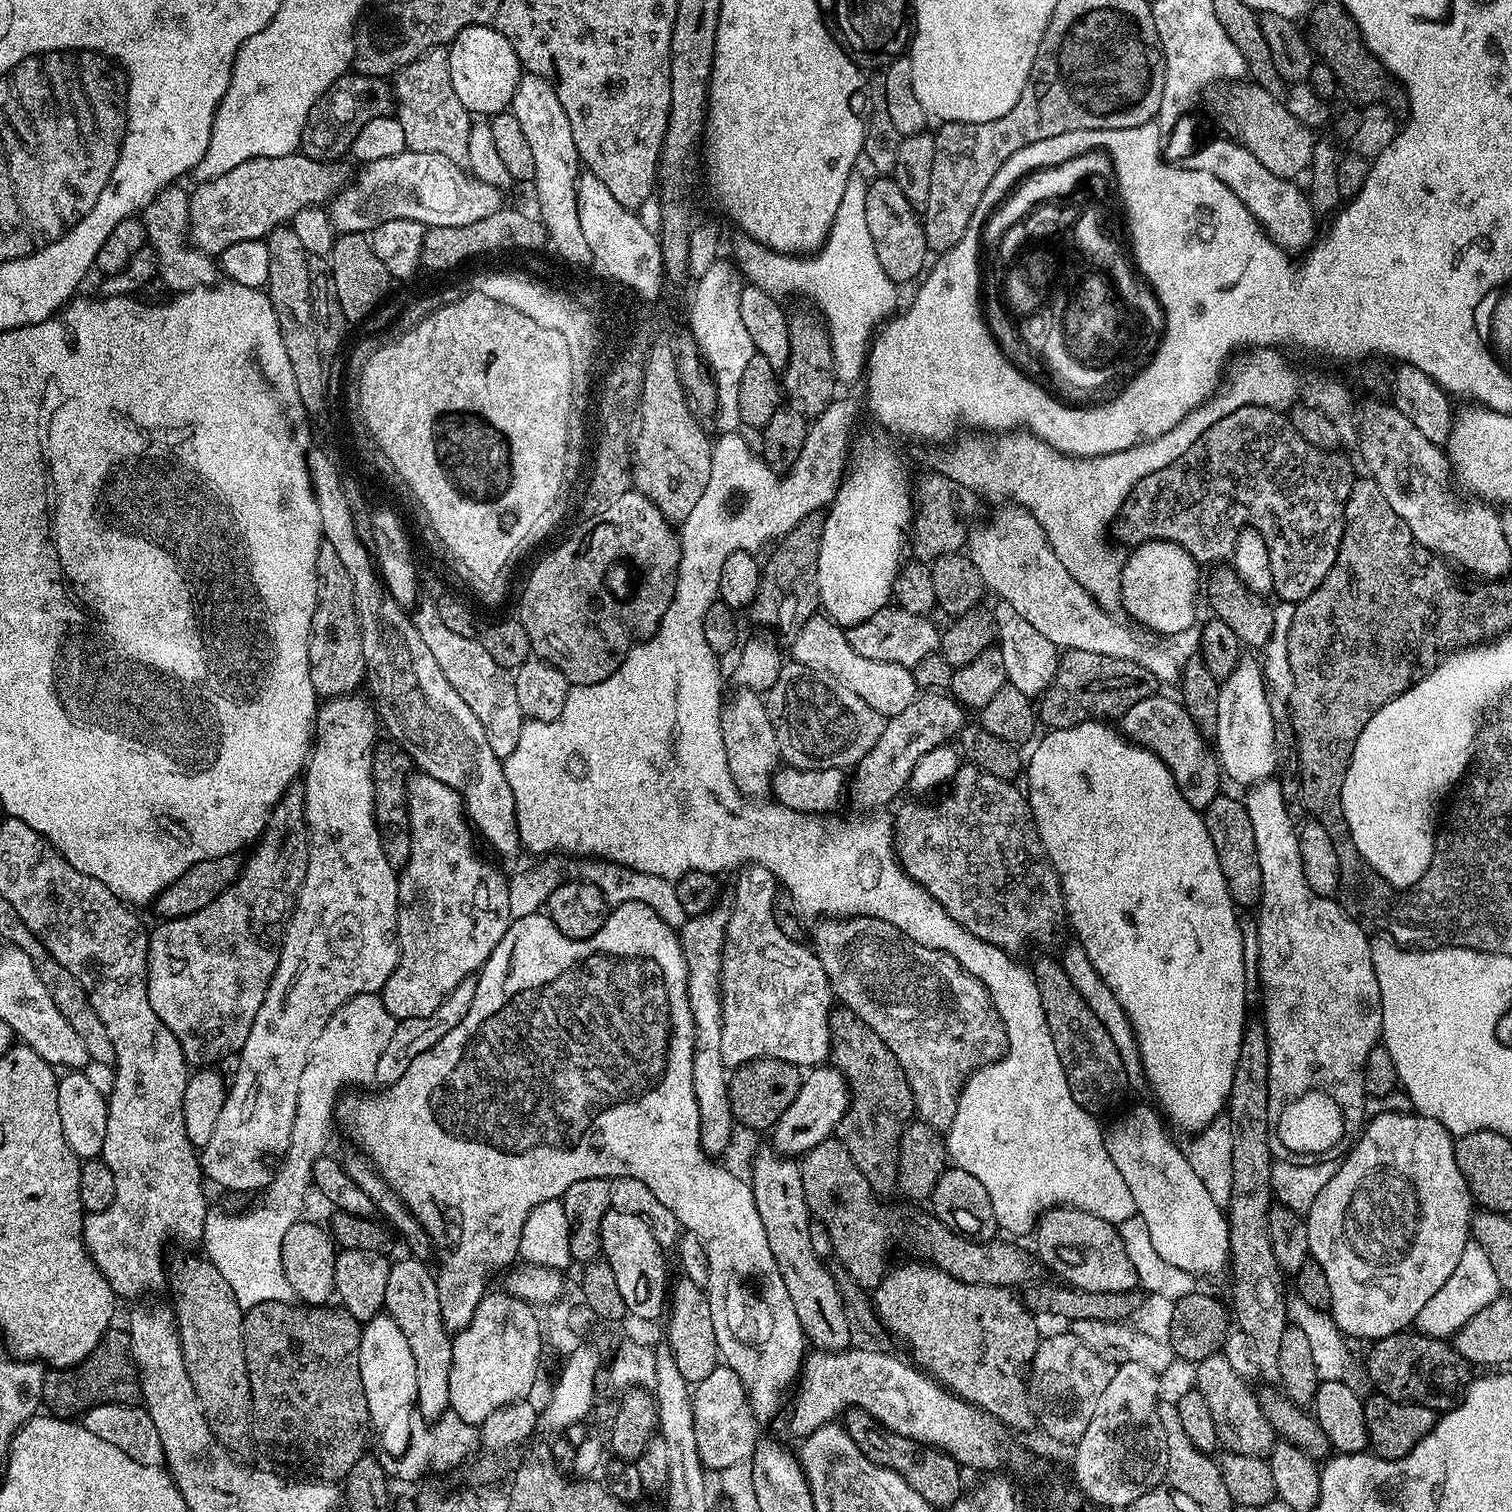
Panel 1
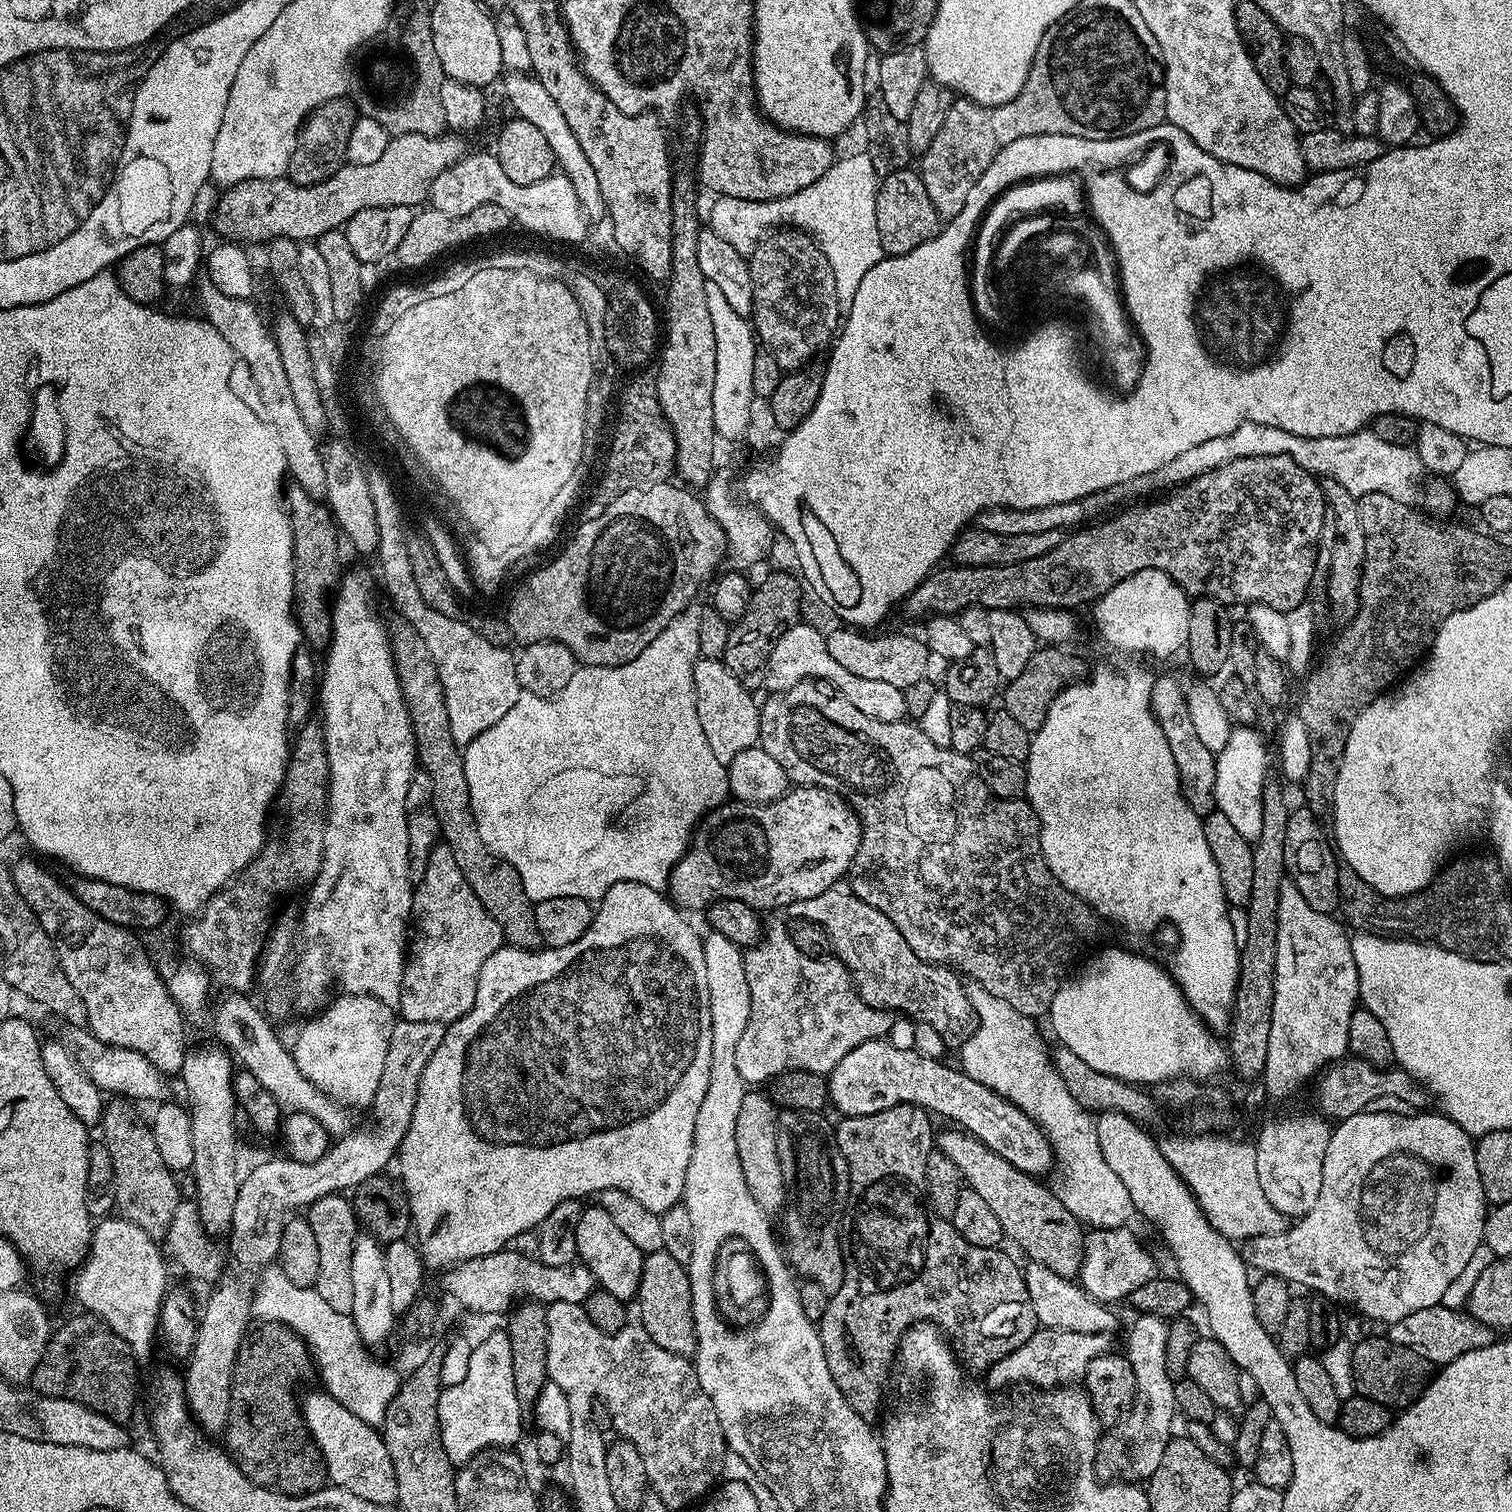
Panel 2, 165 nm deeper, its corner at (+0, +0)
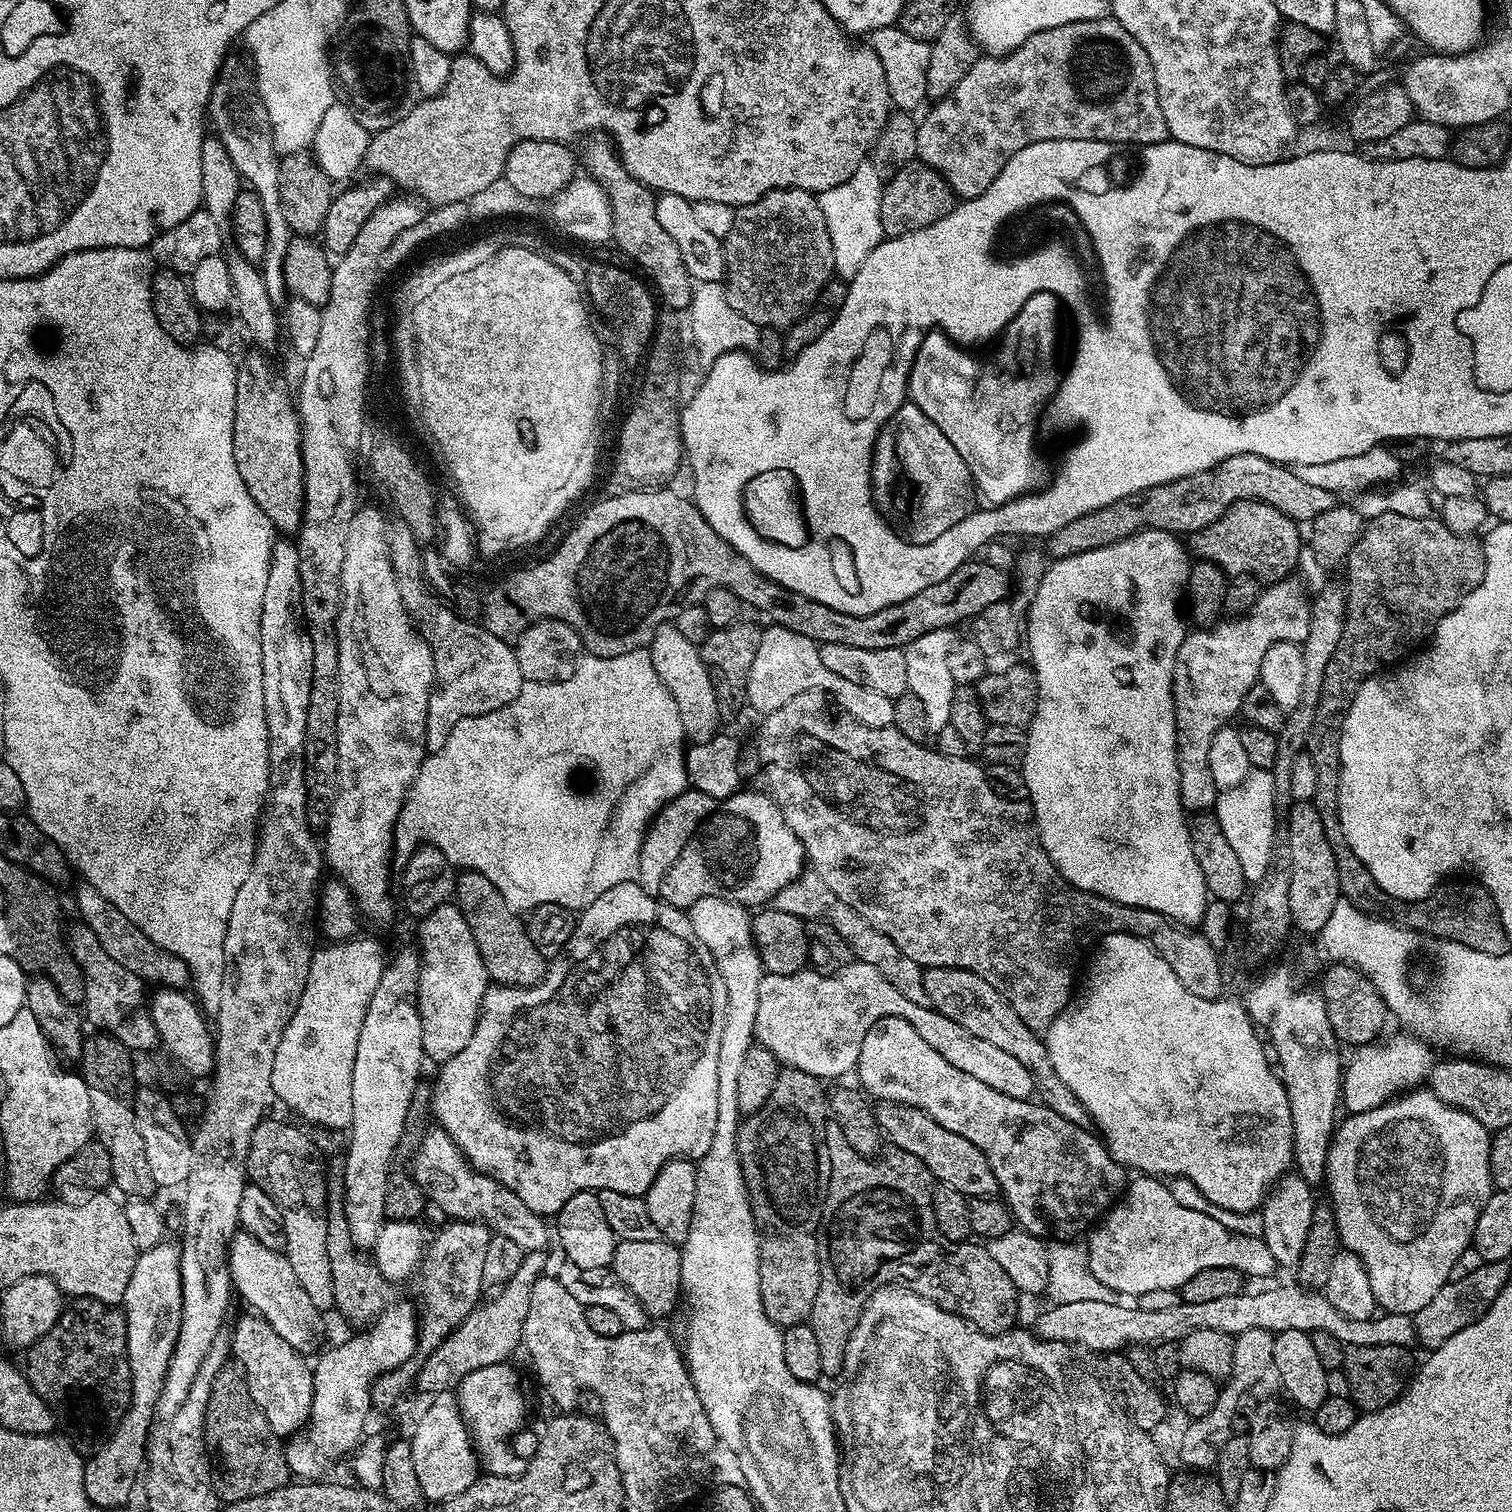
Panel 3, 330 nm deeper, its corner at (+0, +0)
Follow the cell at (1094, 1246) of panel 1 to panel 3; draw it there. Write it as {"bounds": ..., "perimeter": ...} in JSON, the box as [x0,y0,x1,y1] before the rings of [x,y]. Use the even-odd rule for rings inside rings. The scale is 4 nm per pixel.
{"bounds":[875,1102,994,1198],"perimeter":[[[880,1102],[875,1105],[876,1120],[880,1123],[881,1133],[890,1139],[895,1147],[906,1150],[906,1154],[914,1154],[926,1170],[930,1170],[933,1181],[954,1186],[964,1196],[975,1198],[978,1196],[992,1196],[994,1179],[990,1170],[990,1162],[986,1162],[986,1154],[962,1138],[962,1134],[954,1134],[954,1130],[946,1130],[946,1126],[938,1126],[930,1114],[918,1110],[914,1106],[905,1104],[890,1104]]]}

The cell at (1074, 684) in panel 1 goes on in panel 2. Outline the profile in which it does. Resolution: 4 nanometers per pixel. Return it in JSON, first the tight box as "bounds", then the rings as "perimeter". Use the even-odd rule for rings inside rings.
{"bounds":[1003,646,1086,734],"perimeter":[[[1064,646],[1037,647],[1036,652],[1026,663],[1026,668],[1022,670],[1022,674],[1019,674],[1016,680],[1007,681],[1003,689],[1003,711],[1008,712],[1010,718],[1018,718],[1018,723],[1026,726],[1028,732],[1035,734],[1042,726],[1042,722],[1046,722],[1048,707],[1052,705],[1060,689],[1085,679],[1086,668],[1084,672],[1083,658],[1067,652],[1068,650]]]}

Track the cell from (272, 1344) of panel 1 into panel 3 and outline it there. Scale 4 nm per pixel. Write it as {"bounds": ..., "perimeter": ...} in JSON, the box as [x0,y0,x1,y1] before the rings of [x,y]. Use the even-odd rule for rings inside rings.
{"bounds":[204,1362,289,1504],"perimeter":[[[229,1362],[214,1378],[214,1386],[210,1390],[210,1402],[206,1410],[204,1435],[208,1438],[208,1447],[214,1457],[214,1483],[221,1501],[233,1504],[242,1498],[258,1498],[258,1494],[270,1494],[270,1490],[281,1488],[289,1483],[288,1453],[281,1437],[266,1422],[266,1414],[250,1398],[248,1383],[244,1381],[244,1371],[235,1363]]]}

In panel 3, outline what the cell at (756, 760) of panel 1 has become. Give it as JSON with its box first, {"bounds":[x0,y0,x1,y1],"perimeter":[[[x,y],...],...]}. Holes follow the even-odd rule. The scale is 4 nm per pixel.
{"bounds":[650,622,722,742],"perimeter":[[[669,622],[663,624],[654,634],[650,651],[654,670],[658,670],[658,678],[664,683],[666,690],[670,690],[678,706],[685,737],[689,741],[699,742],[717,735],[716,723],[721,723],[722,720],[720,701],[716,698],[714,677],[700,656],[699,647],[686,642],[686,638],[682,638],[682,633],[676,629],[675,623]]]}

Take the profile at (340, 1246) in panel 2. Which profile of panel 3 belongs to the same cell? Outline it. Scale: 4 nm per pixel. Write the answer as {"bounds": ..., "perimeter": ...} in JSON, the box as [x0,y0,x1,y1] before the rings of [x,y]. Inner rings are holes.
{"bounds":[248,1118,334,1310],"perimeter":[[[265,1118],[261,1120],[260,1125],[254,1130],[252,1135],[252,1145],[248,1151],[248,1180],[251,1183],[262,1186],[262,1190],[266,1190],[266,1194],[270,1194],[270,1198],[274,1198],[274,1206],[278,1206],[278,1210],[282,1214],[282,1226],[284,1227],[284,1251],[283,1254],[289,1260],[291,1269],[294,1270],[295,1277],[298,1278],[299,1285],[306,1290],[311,1297],[311,1301],[321,1310],[331,1309],[334,1305],[334,1274],[330,1272],[330,1253],[326,1250],[326,1226],[328,1225],[328,1182],[326,1179],[326,1160],[320,1157],[320,1148],[303,1132],[300,1128],[295,1128],[292,1124],[287,1124],[284,1120],[271,1120]]]}

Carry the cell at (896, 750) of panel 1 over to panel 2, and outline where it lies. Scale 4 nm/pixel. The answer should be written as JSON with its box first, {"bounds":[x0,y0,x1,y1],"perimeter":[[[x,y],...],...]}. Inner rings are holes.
{"bounds":[666,786,862,910],"perimeter":[[[796,786],[788,791],[785,796],[769,804],[725,802],[713,808],[712,811],[707,812],[704,815],[704,819],[696,825],[692,833],[692,842],[689,844],[688,849],[685,850],[684,857],[677,862],[674,870],[668,875],[666,892],[672,903],[681,910],[689,910],[688,908],[700,908],[700,910],[704,910],[716,900],[737,900],[738,902],[746,902],[750,907],[757,910],[765,910],[764,908],[780,908],[780,910],[786,910],[794,902],[806,902],[806,898],[818,898],[818,894],[837,887],[843,881],[840,879],[843,876],[845,879],[849,875],[854,854],[858,854],[862,820],[858,815],[857,809],[855,812],[838,793],[832,791],[836,790],[828,786]]]}

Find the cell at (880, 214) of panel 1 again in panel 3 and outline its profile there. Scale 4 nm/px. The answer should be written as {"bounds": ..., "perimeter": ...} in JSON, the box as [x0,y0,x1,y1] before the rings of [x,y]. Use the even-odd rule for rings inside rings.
{"bounds":[880,158,958,238],"perimeter":[[[917,158],[902,166],[902,170],[898,170],[898,174],[894,174],[894,178],[884,184],[880,203],[882,230],[885,237],[891,238],[905,236],[926,226],[934,226],[934,222],[946,218],[946,214],[950,214],[957,203],[958,197],[946,178],[942,178],[938,170],[926,166]]]}

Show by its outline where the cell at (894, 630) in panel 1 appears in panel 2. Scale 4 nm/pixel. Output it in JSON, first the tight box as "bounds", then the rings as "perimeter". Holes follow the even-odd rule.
{"bounds":[824,626,930,688],"perimeter":[[[839,626],[840,628],[836,628],[831,633],[830,631],[825,635],[824,641],[826,642],[826,650],[830,650],[830,655],[837,660],[838,663],[845,670],[850,670],[850,674],[858,674],[858,678],[874,678],[874,682],[890,682],[890,686],[898,686],[899,688],[909,688],[910,686],[914,686],[914,682],[918,682],[919,680],[925,679],[926,673],[924,672],[928,668],[928,660],[930,661],[930,653],[928,651],[928,645],[925,643],[923,639],[919,635],[916,636],[907,636],[904,632],[888,632],[885,636],[872,636],[876,634],[869,634],[864,630],[857,630],[852,626]]]}

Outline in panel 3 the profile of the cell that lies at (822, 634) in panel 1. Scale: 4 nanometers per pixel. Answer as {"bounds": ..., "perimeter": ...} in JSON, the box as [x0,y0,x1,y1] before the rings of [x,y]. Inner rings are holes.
{"bounds":[746,626,894,728],"perimeter":[[[779,626],[765,627],[760,633],[758,642],[758,654],[754,654],[754,662],[750,665],[750,674],[748,675],[748,695],[746,697],[747,707],[753,708],[759,714],[767,714],[778,710],[782,702],[790,702],[794,694],[803,692],[827,692],[831,694],[836,703],[849,712],[858,722],[866,726],[875,728],[891,728],[894,725],[894,706],[892,705],[893,697],[886,694],[878,694],[878,690],[870,690],[866,686],[858,686],[854,682],[846,682],[846,678],[838,678],[838,674],[826,670],[818,658],[818,645],[810,638],[802,638],[802,634],[794,634],[794,630],[786,630]]]}

